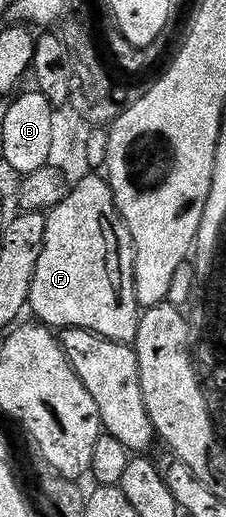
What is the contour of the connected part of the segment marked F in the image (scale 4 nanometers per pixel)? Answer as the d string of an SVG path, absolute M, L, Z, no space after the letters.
M87 175L79 186L72 188L57 208L50 210L46 214L47 230L44 235L44 249L41 251L41 259L37 262L36 273L32 276L32 291L30 297L29 309L35 312L40 322L48 327L54 327L56 330L64 329L84 329L93 331L101 335L107 341L121 341L124 343L134 342L137 331L139 330L139 318L141 316L141 306L137 299L135 290L135 244L133 239L127 236L127 225L123 221L122 215L115 206L115 196L111 190L110 184L102 176Z

